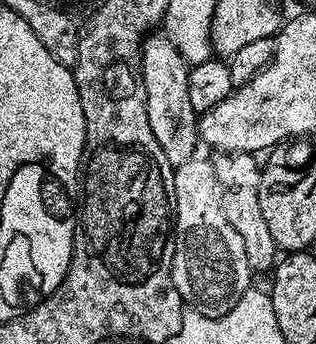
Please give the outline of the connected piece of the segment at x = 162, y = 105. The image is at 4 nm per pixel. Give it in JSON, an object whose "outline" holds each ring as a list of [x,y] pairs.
{"outline":[[[155,30],[143,42],[143,81],[149,126],[153,129],[153,138],[165,150],[165,158],[178,166],[191,160],[195,147],[200,147],[197,113],[189,103],[189,65],[187,59],[177,50],[166,31]]]}

